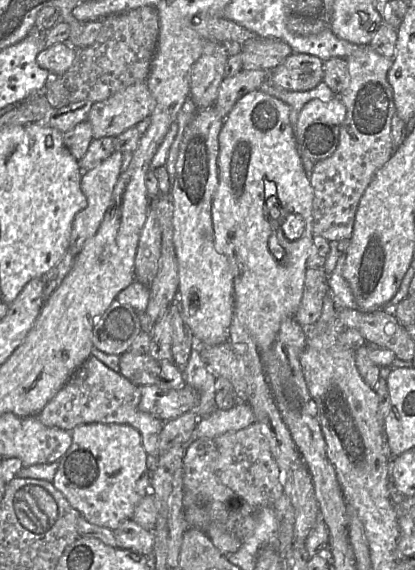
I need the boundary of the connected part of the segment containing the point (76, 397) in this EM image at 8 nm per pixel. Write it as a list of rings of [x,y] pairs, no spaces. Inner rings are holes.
[[[90,356],[38,416],[45,426],[69,432],[79,425],[91,423],[130,425],[139,431],[145,452],[152,456],[156,454],[164,422],[142,412],[138,408],[140,400],[140,386],[110,369],[96,357]]]

